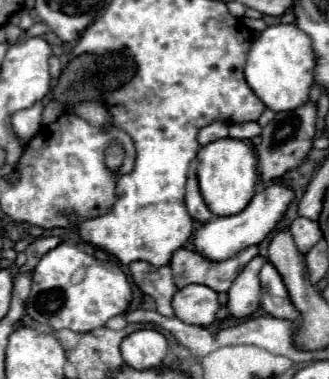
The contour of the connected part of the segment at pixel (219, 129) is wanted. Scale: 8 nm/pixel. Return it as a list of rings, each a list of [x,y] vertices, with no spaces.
[[[216,121],[216,123],[204,127],[204,129],[198,133],[198,143],[200,143],[200,145],[208,145],[208,143],[218,141],[218,139],[224,139],[224,137],[228,137],[228,125]]]

